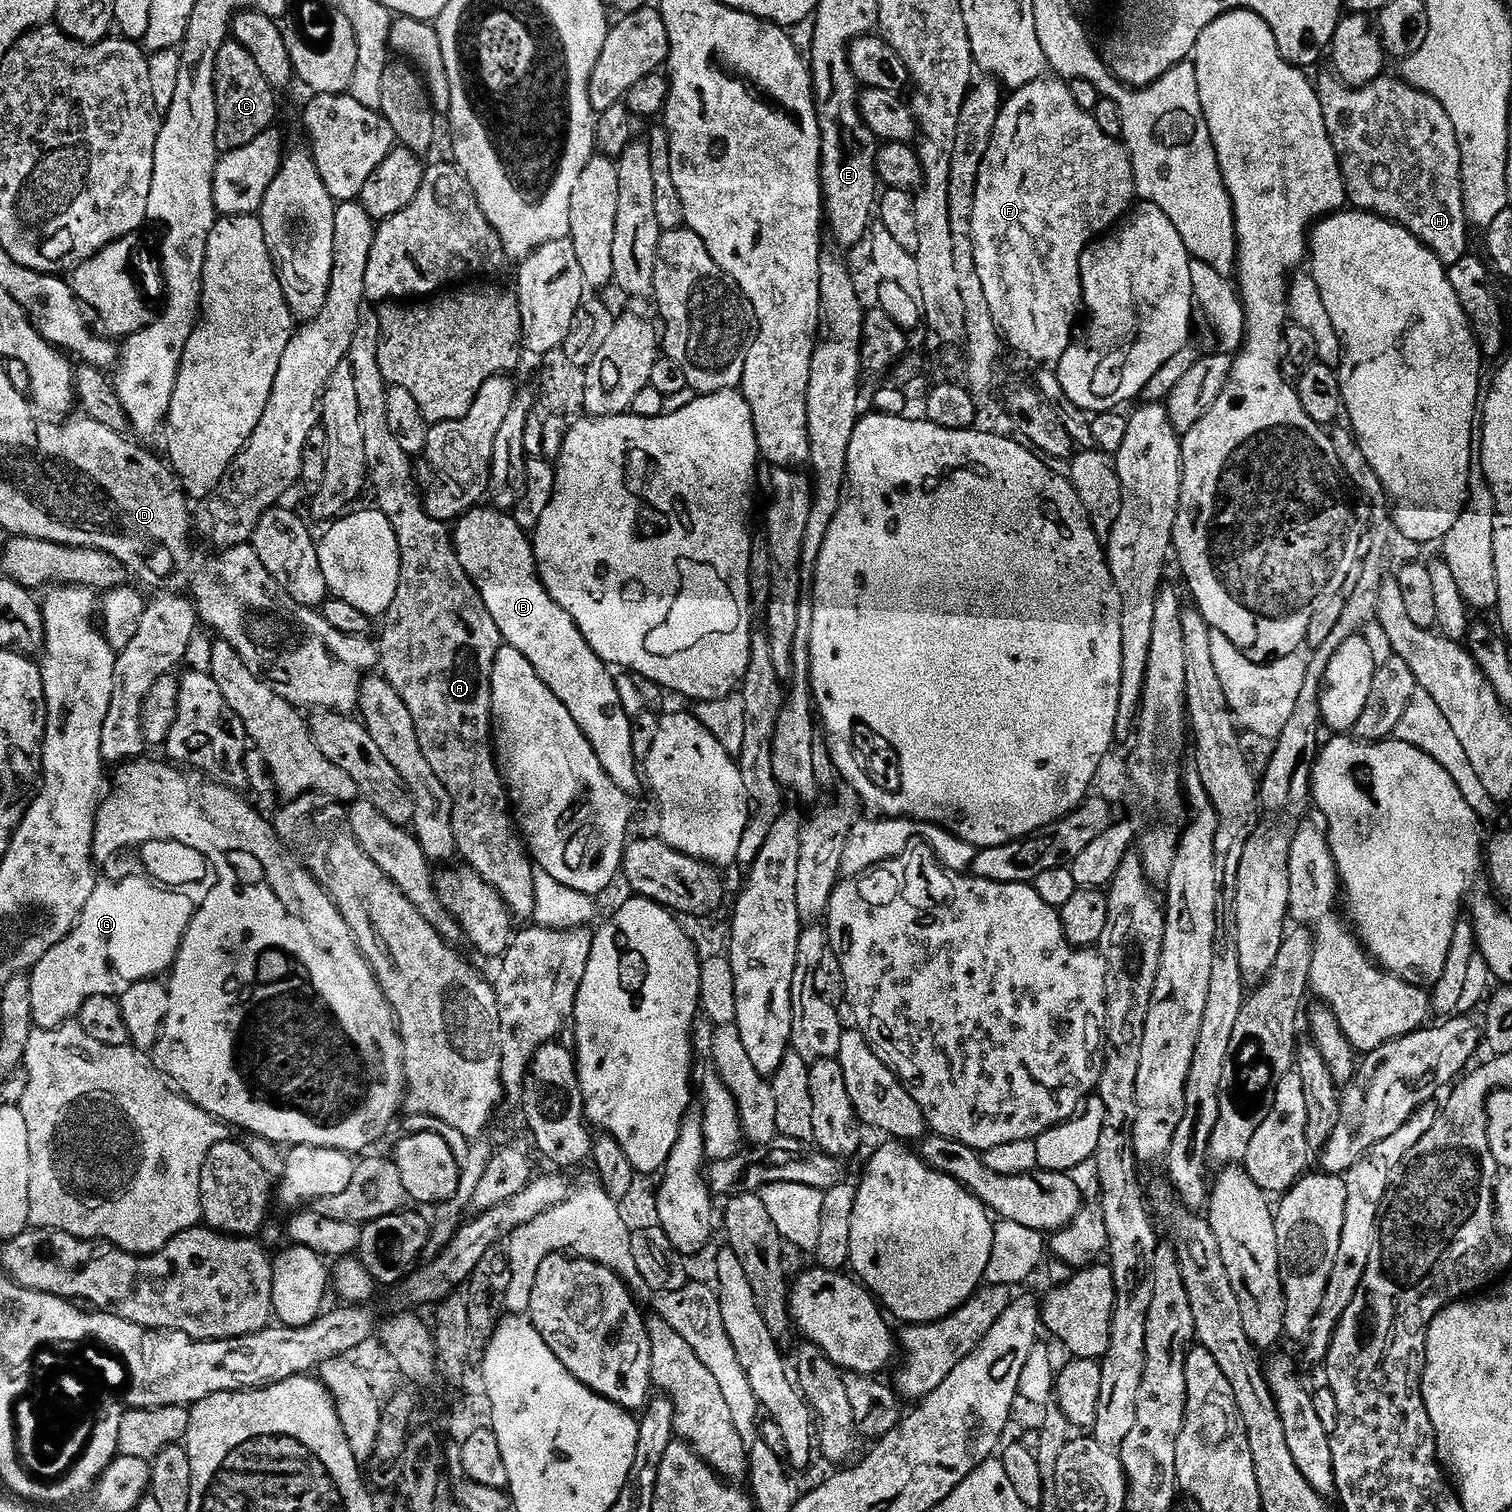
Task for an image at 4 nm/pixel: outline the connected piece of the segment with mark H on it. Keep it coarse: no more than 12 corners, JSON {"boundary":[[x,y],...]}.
{"boundary":[[1317,79],[1353,209],[1447,266],[1470,252],[1442,102]]}

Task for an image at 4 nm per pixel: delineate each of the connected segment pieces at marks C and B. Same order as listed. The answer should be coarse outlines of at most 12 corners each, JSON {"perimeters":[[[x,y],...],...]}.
{"perimeters":[[[242,45],[216,59],[216,150],[273,127],[276,96]],[[515,515],[454,543],[503,643],[570,710],[626,793],[642,772],[613,669],[536,573]]]}

